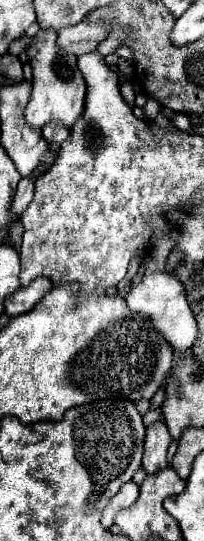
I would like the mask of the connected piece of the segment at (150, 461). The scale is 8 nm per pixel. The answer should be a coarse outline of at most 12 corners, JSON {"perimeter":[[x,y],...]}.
{"perimeter":[[163,421],[147,427],[143,469],[167,467],[171,435]]}

